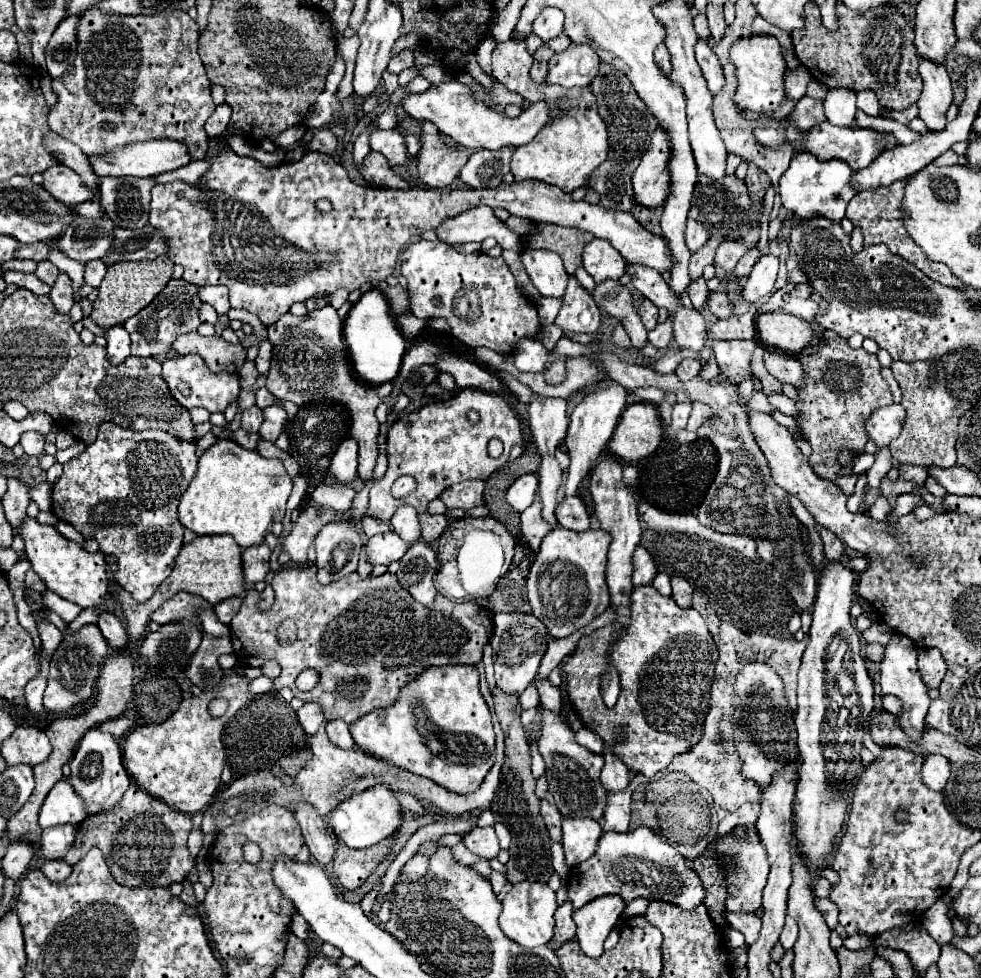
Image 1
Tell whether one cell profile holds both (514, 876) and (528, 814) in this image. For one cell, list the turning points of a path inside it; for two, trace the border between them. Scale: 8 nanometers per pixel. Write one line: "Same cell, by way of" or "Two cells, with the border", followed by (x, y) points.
Same cell, by way of (522, 845)

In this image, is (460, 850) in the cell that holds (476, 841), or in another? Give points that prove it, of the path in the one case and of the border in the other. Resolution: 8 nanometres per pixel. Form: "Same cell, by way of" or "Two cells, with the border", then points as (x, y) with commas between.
Two cells, with the border (463, 842), (468, 847), (468, 850), (470, 850), (470, 852), (473, 852), (478, 856), (483, 856), (484, 858), (490, 859)

